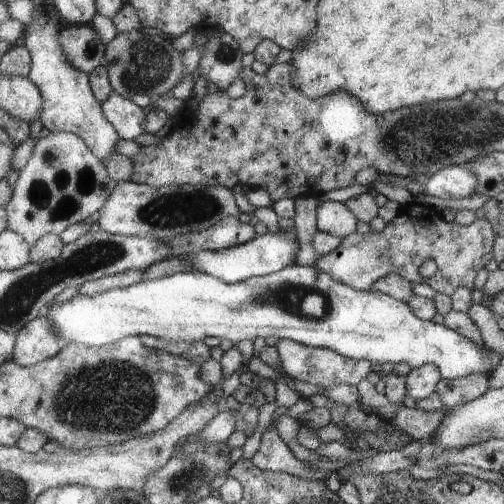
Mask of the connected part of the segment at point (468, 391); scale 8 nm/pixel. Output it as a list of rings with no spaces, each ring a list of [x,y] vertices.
[[[470,374],[470,376],[455,379],[440,379],[436,387],[442,404],[449,408],[462,406],[489,389],[487,374]]]

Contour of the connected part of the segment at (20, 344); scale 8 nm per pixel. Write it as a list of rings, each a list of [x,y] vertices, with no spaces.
[[[43,314],[28,322],[15,335],[18,340],[15,341],[12,360],[24,368],[56,356],[60,349],[65,347],[65,344],[60,342],[58,333],[54,334],[52,322]]]

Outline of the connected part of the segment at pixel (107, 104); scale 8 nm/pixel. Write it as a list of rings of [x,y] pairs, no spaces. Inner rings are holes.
[[[111,93],[102,103],[104,114],[118,131],[120,138],[132,140],[144,133],[146,128],[146,109],[139,107],[129,98]]]

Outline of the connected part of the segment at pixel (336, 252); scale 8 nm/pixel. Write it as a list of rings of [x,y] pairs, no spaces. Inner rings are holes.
[[[414,202],[401,207],[398,215],[385,224],[382,232],[355,231],[343,237],[340,246],[316,258],[314,268],[359,291],[370,291],[379,278],[390,273],[399,274],[411,283],[428,284],[437,293],[444,293],[449,297],[458,287],[472,291],[476,272],[486,267],[486,264],[489,264],[488,260],[495,256],[492,254],[492,246],[495,246],[495,230],[492,230],[491,222],[486,219],[476,219],[469,226],[456,224],[456,221],[446,222],[436,209],[432,207],[434,214],[428,220],[426,205]],[[426,260],[434,260],[438,266],[436,274],[430,278],[420,276],[419,268]]]

